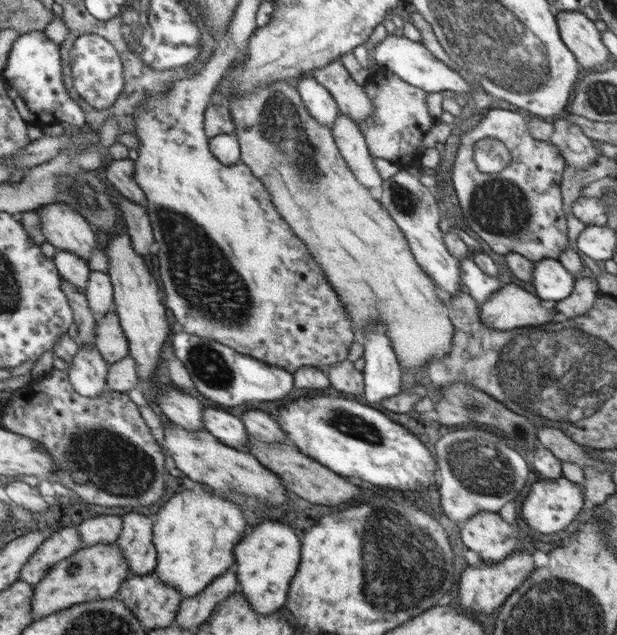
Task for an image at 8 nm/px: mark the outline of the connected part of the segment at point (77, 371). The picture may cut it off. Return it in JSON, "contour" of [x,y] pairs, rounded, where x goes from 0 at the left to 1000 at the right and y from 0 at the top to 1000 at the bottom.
{"contour":[[[131,543],[131,553],[122,561],[113,595],[123,614],[138,625],[160,628],[177,613],[177,572],[159,545]]]}

